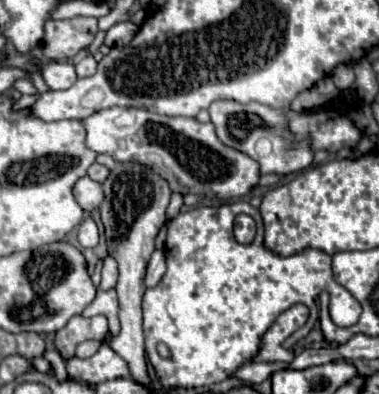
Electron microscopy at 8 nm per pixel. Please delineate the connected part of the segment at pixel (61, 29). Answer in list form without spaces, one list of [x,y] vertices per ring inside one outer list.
[[[74,17],[56,21],[50,19],[44,27],[46,35],[42,41],[42,53],[54,61],[74,57],[78,51],[86,49],[96,33],[98,33],[98,19],[96,17]]]

